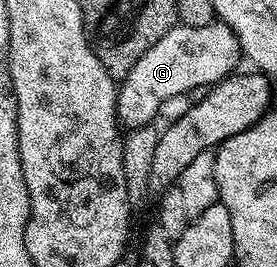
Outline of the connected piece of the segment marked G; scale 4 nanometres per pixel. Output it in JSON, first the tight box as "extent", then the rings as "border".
{"extent":[116,21,241,129],"border":[[[213,21],[200,27],[171,27],[118,84],[116,105],[120,124],[127,129],[154,124],[161,105],[169,97],[188,96],[197,86],[213,87],[239,67],[239,59],[241,63],[241,48],[229,25]]]}

